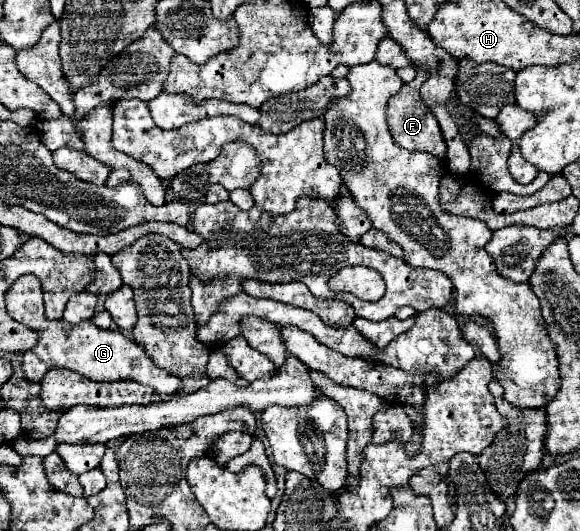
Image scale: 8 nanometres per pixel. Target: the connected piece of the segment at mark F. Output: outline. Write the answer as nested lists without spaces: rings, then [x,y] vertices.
[[[418,65],[415,79],[410,83],[404,83],[402,89],[394,97],[390,97],[388,109],[386,109],[386,121],[388,121],[394,143],[398,143],[402,149],[426,151],[426,153],[436,155],[440,161],[444,161],[446,159],[446,143],[442,139],[438,121],[436,121],[436,117],[432,115],[432,111],[424,105],[424,101],[420,97],[420,87],[428,77],[430,77],[430,71],[426,67]]]

